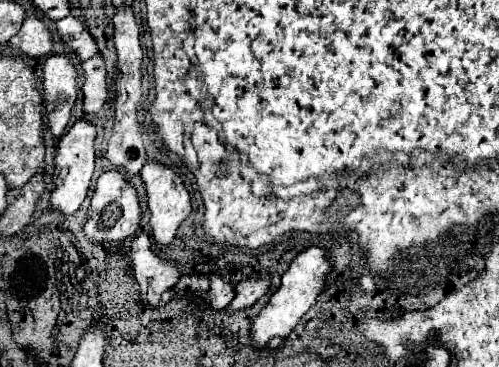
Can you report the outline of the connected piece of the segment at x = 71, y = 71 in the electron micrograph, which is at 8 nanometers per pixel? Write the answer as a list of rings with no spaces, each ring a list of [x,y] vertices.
[[[54,54],[44,62],[44,108],[52,136],[64,136],[70,110],[78,100],[78,68],[66,54]]]

